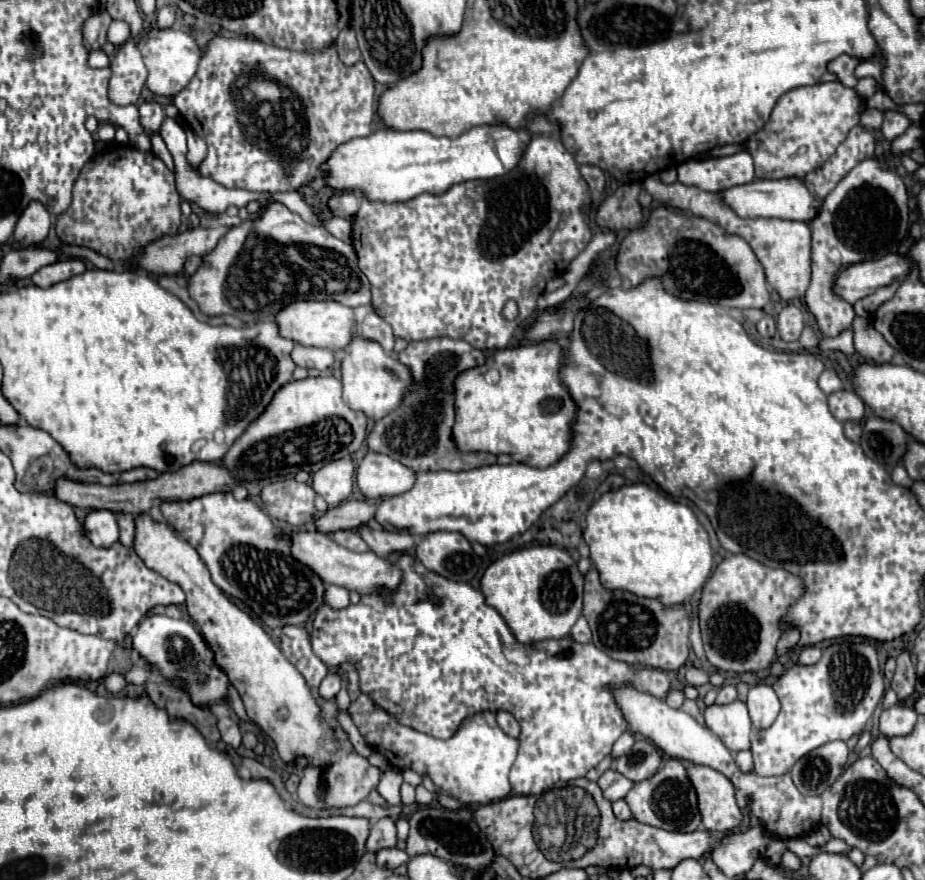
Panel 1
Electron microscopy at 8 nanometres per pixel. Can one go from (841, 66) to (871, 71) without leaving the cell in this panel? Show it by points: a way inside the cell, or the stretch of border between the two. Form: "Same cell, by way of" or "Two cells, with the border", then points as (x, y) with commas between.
Two cells, with the border (858, 81), (855, 77), (854, 72), (860, 61)

